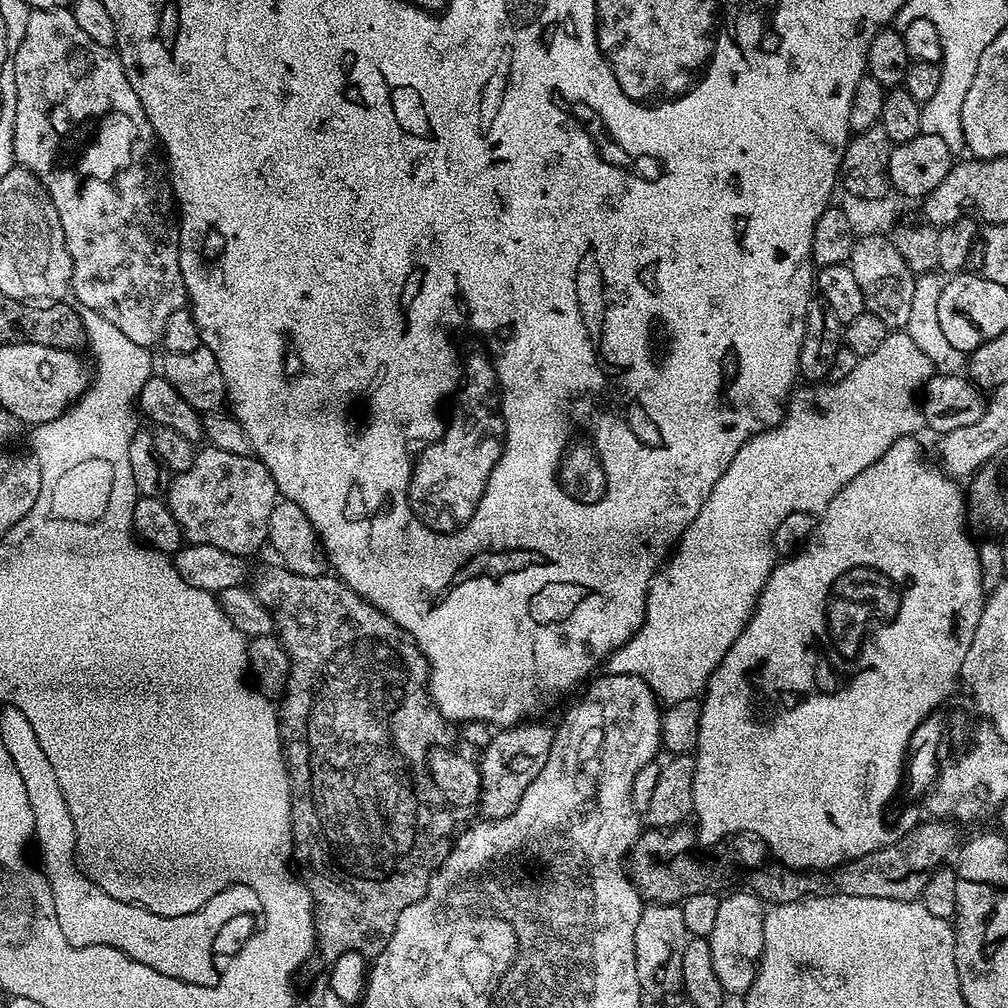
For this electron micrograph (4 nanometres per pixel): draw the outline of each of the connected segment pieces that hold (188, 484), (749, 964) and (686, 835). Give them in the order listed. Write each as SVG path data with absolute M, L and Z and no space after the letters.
M204 446L197 451L194 466L190 466L190 470L175 473L171 477L166 502L170 506L170 514L178 518L178 526L183 530L187 543L218 546L218 550L251 558L260 547L265 547L270 526L270 510L274 510L277 499L274 478L255 455L230 454L226 450Z
M732 892L721 899L718 914L714 922L714 930L708 935L710 942L710 958L714 958L714 974L718 974L718 982L722 982L722 990L729 997L743 997L756 980L756 971L760 969L760 955L764 952L764 913L766 905L755 892Z
M648 828L641 831L640 837L628 851L627 874L645 901L681 905L686 898L694 898L694 894L706 894L719 889L720 880L716 877L716 868L710 861L696 857L698 836L689 828Z

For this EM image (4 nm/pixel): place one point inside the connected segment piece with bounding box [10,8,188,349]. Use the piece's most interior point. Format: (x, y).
(79, 127)

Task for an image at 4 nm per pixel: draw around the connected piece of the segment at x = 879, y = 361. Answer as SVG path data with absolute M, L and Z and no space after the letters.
M892 330L874 354L860 357L858 366L846 378L804 386L808 388L797 387L789 395L780 425L769 432L759 432L734 454L730 466L726 466L726 474L718 478L714 490L710 490L710 498L702 502L698 518L680 535L678 547L650 582L642 626L608 657L607 671L642 678L665 705L699 697L726 650L742 634L756 609L760 591L778 563L772 536L782 518L795 512L823 512L850 478L858 478L866 466L874 466L894 442L904 436L915 437L916 431L925 427L918 393L932 375L930 358L922 354L914 338L906 330Z

